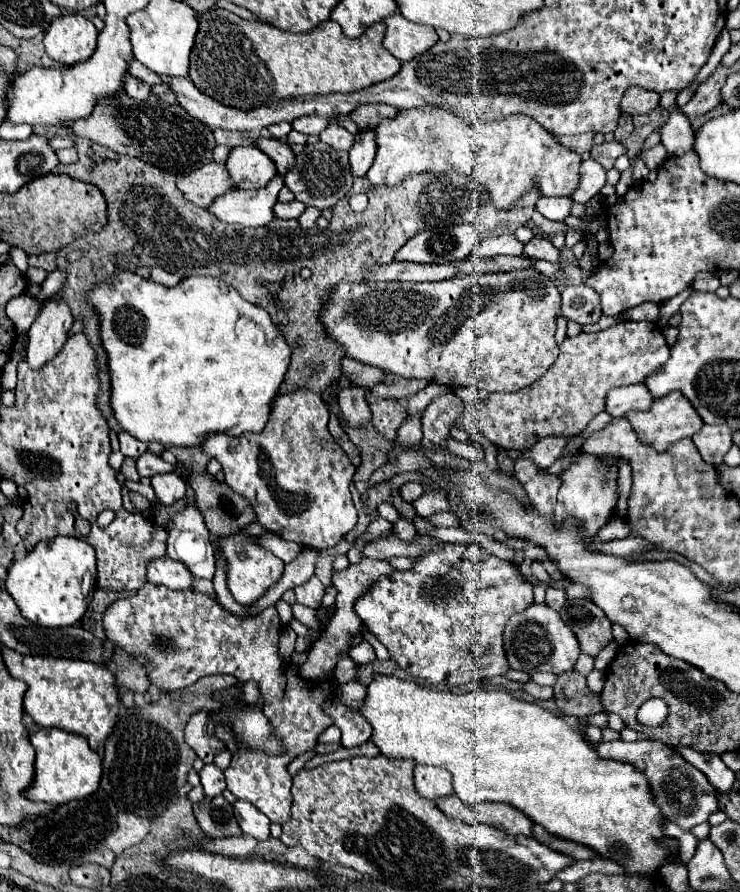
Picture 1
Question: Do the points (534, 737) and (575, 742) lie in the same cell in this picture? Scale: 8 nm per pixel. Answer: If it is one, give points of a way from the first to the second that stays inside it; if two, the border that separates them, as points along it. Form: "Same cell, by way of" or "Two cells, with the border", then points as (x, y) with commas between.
Same cell, by way of (556, 744)

